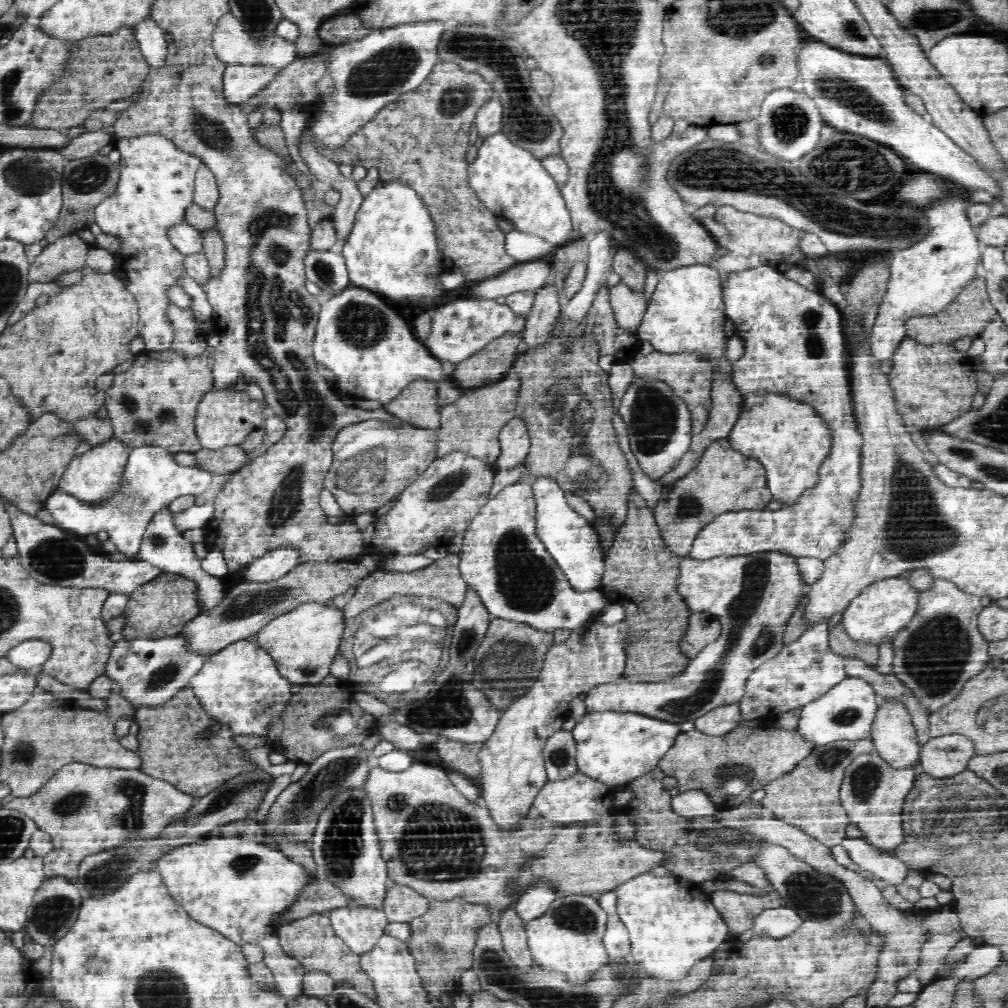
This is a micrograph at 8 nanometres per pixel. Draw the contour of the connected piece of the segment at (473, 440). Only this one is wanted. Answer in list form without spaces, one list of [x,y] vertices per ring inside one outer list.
[[[508,371],[499,381],[485,387],[465,390],[458,400],[441,408],[441,428],[437,430],[436,458],[454,451],[462,451],[482,460],[488,468],[495,468],[501,454],[499,438],[502,428],[515,418],[519,382],[514,371]]]

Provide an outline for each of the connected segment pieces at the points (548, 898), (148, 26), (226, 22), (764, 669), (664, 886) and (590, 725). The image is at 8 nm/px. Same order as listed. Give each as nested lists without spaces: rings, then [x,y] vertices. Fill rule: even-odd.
[[[536,882],[533,887],[526,888],[515,903],[515,910],[523,922],[530,922],[544,916],[550,906],[558,898],[558,893],[551,884]]]
[[[151,18],[142,20],[134,26],[133,32],[139,42],[139,49],[149,62],[150,70],[160,71],[165,68],[168,56],[168,44],[165,31]]]
[[[228,12],[218,20],[212,34],[212,48],[222,63],[228,65],[242,65],[247,67],[282,68],[288,67],[298,59],[294,42],[284,40],[275,33],[264,33],[257,37],[255,33],[246,32],[241,21]]]
[[[824,618],[818,624],[808,627],[796,640],[785,644],[774,658],[764,661],[750,673],[745,695],[738,701],[741,722],[767,715],[777,718],[790,710],[814,702],[826,694],[832,686],[847,678],[844,657],[829,647],[829,619]]]
[[[646,873],[616,890],[618,917],[629,930],[629,959],[640,966],[645,978],[684,978],[696,963],[711,957],[726,942],[727,925],[700,885],[672,874],[660,878]]]
[[[592,711],[586,712],[571,733],[576,743],[575,759],[579,772],[612,788],[655,769],[681,731],[678,724],[635,712]]]

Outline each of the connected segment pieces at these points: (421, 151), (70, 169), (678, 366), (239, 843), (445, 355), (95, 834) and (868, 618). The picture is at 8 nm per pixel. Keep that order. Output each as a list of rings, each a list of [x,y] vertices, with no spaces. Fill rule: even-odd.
[[[440,62],[434,66],[433,72],[416,88],[416,90],[401,94],[393,103],[387,104],[377,112],[374,119],[366,123],[360,131],[349,136],[345,144],[336,151],[326,151],[318,146],[318,139],[310,131],[310,122],[303,128],[309,136],[310,144],[328,160],[342,166],[364,166],[377,168],[381,182],[398,181],[410,185],[420,199],[428,207],[431,220],[434,221],[434,232],[438,241],[438,254],[444,260],[448,272],[460,272],[466,281],[478,281],[490,276],[498,275],[504,270],[516,265],[508,252],[505,251],[506,233],[499,228],[499,220],[475,194],[474,189],[467,182],[466,152],[470,128],[480,106],[496,97],[493,85],[474,72],[465,72],[458,64]]]
[[[101,152],[95,153],[88,158],[70,160],[70,164],[64,167],[61,183],[63,192],[63,210],[58,221],[46,233],[44,240],[53,243],[58,238],[68,234],[77,233],[78,230],[88,228],[95,222],[95,208],[102,200],[114,194],[119,181],[119,165],[114,164]]]
[[[654,350],[648,355],[636,354],[629,361],[634,369],[635,376],[649,377],[649,380],[662,380],[669,384],[670,388],[686,402],[686,407],[690,410],[690,417],[693,418],[693,437],[704,431],[709,420],[710,410],[712,410],[711,388],[713,376],[712,360],[709,357],[701,356],[700,352],[676,352],[666,354]]]
[[[236,836],[202,838],[190,844],[182,844],[159,857],[154,862],[154,870],[158,871],[170,895],[186,910],[190,918],[198,920],[199,924],[217,930],[238,946],[250,944],[250,946],[262,948],[264,963],[273,974],[277,992],[285,996],[286,1000],[290,1001],[303,994],[303,976],[306,970],[300,960],[282,951],[278,935],[276,935],[276,930],[280,926],[277,919],[286,913],[297,902],[302,892],[314,880],[319,880],[319,877],[311,876],[306,871],[306,867],[293,862],[274,846],[248,842]]]
[[[457,298],[441,305],[434,311],[432,330],[427,336],[426,348],[440,360],[458,364],[481,351],[486,344],[499,336],[522,334],[526,317],[513,311],[503,300]]]
[[[70,763],[65,764],[38,792],[24,798],[13,798],[5,806],[19,810],[51,836],[53,849],[43,857],[47,879],[63,877],[74,880],[78,877],[79,866],[85,856],[106,848],[121,847],[124,842],[153,839],[162,834],[170,823],[188,818],[189,810],[197,802],[196,796],[190,796],[173,784],[148,776],[139,769],[100,768],[86,763]]]
[[[907,576],[878,580],[866,587],[861,597],[852,599],[843,610],[841,625],[852,640],[862,640],[880,646],[882,642],[892,642],[892,638],[916,616],[919,590],[910,585]]]

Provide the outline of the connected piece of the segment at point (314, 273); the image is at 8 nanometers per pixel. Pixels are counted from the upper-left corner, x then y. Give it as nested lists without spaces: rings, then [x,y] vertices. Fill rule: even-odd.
[[[310,250],[305,254],[305,277],[322,291],[335,294],[351,286],[345,258],[340,251]]]

